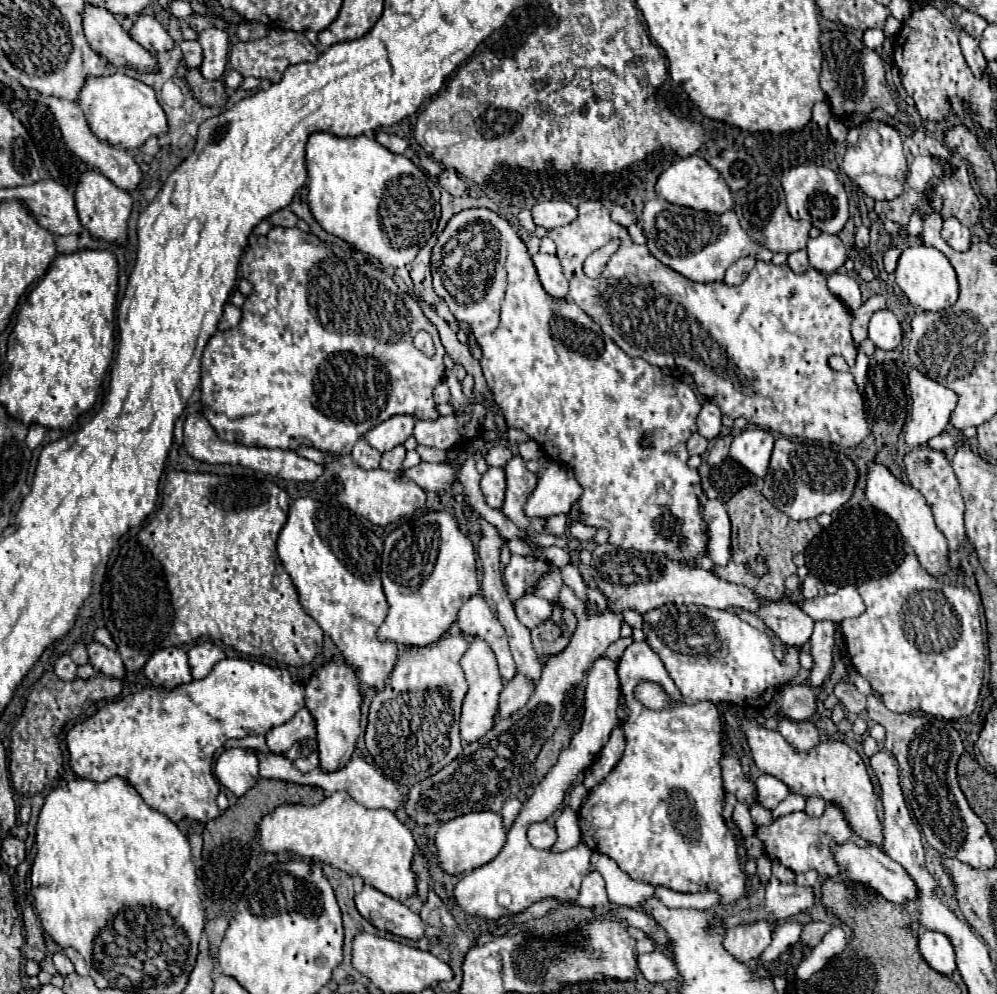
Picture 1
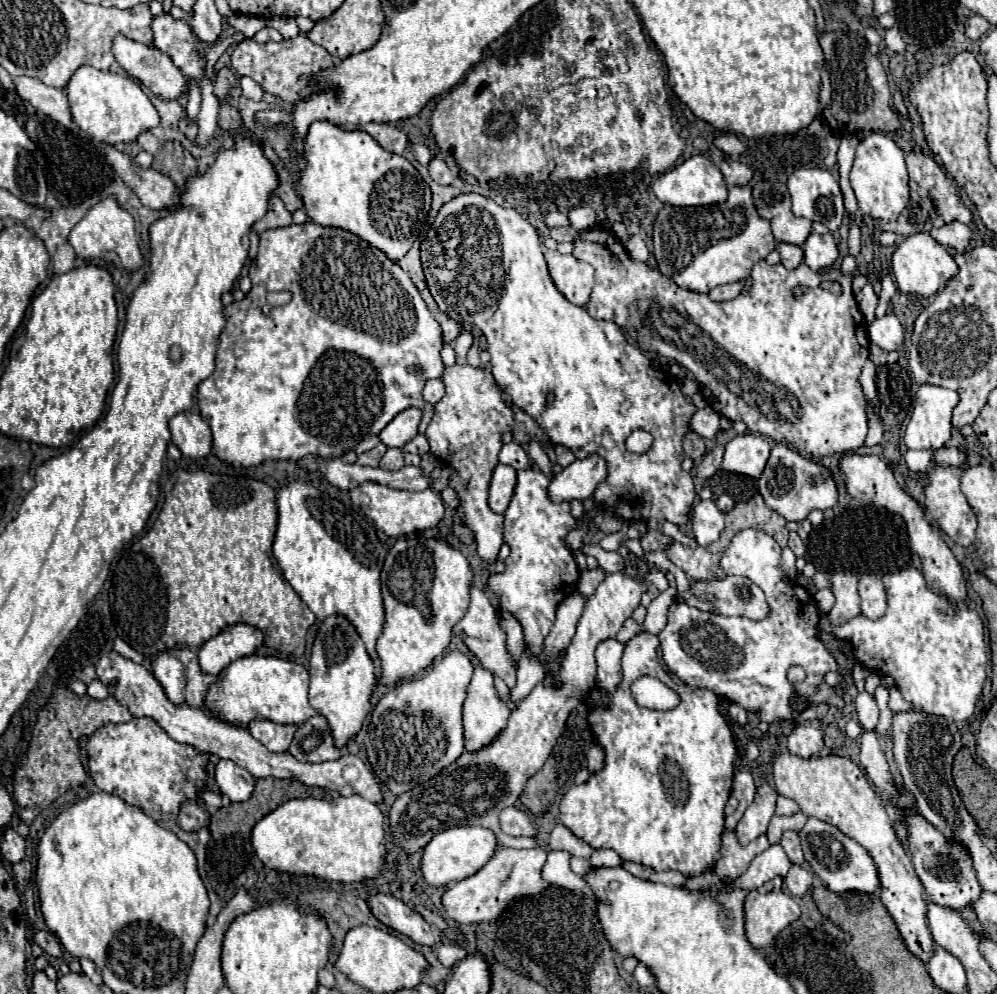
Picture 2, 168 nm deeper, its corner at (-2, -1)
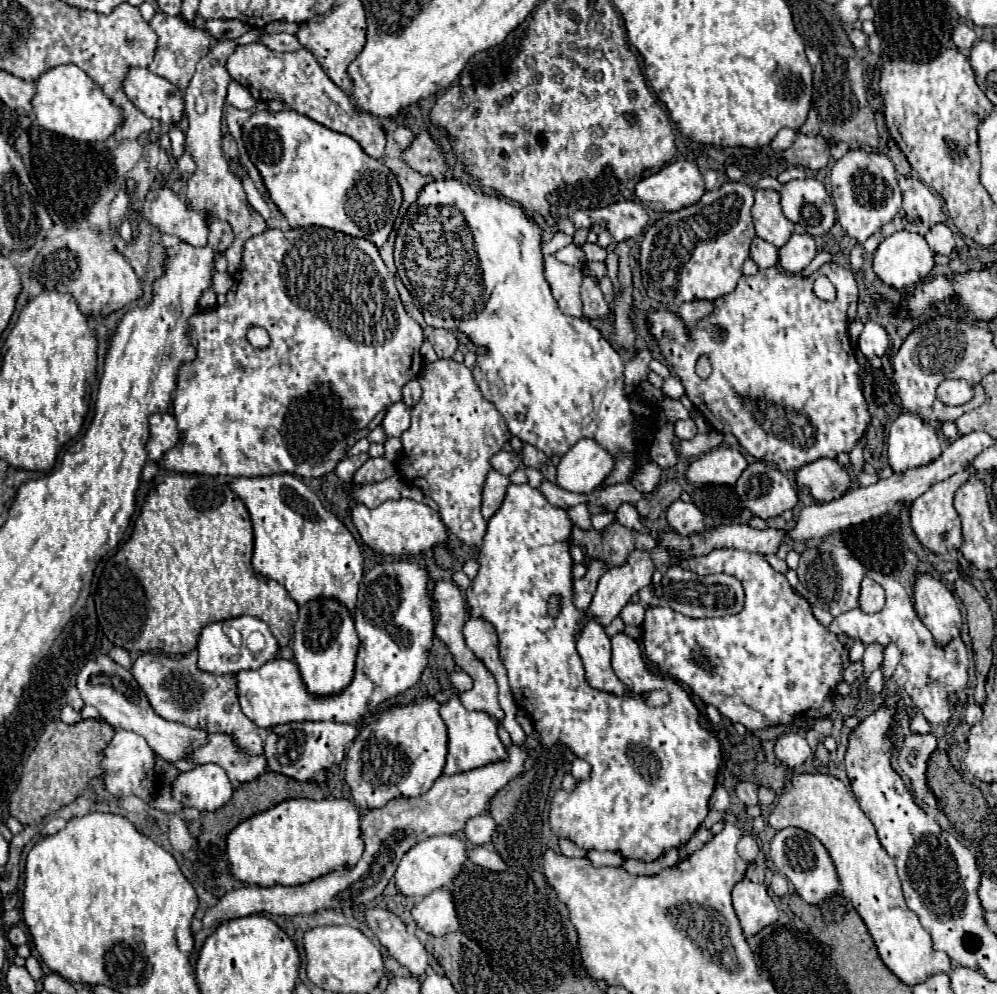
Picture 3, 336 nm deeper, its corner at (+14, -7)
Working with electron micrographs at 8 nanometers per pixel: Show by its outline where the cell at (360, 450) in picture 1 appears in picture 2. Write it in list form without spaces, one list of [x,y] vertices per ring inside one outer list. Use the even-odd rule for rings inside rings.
[[[378,444],[376,448],[372,448],[372,450],[368,450],[368,452],[362,452],[362,454],[358,456],[356,464],[360,464],[360,466],[378,466],[380,458],[384,456],[384,452],[386,452],[386,446],[384,446],[384,444]]]

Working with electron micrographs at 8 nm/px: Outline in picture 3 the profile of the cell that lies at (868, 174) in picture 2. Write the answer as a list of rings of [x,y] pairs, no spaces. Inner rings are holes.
[[[850,150],[832,168],[832,198],[840,226],[860,244],[876,234],[900,210],[902,198],[896,182],[894,164],[884,154],[868,154],[864,150]]]

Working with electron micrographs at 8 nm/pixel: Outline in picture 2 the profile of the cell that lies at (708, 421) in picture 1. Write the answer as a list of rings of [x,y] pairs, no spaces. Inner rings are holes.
[[[710,406],[696,410],[696,414],[692,416],[690,422],[692,432],[696,432],[702,438],[714,438],[716,432],[720,430],[720,414],[716,410],[712,410]]]

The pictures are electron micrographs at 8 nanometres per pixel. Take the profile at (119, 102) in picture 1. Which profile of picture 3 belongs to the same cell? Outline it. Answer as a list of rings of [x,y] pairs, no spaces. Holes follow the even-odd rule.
[[[74,64],[56,66],[42,74],[36,82],[36,98],[32,104],[36,120],[42,128],[60,136],[76,138],[78,142],[104,142],[124,122],[122,108],[116,106],[114,100]]]

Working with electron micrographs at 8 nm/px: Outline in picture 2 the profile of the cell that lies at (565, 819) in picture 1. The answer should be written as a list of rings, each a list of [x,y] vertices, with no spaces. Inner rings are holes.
[[[550,852],[548,854],[548,860],[542,868],[542,878],[548,882],[548,884],[556,884],[556,886],[562,886],[562,888],[572,888],[574,892],[584,892],[586,896],[594,898],[592,890],[584,884],[584,880],[574,874],[570,870],[570,854],[568,852]]]

